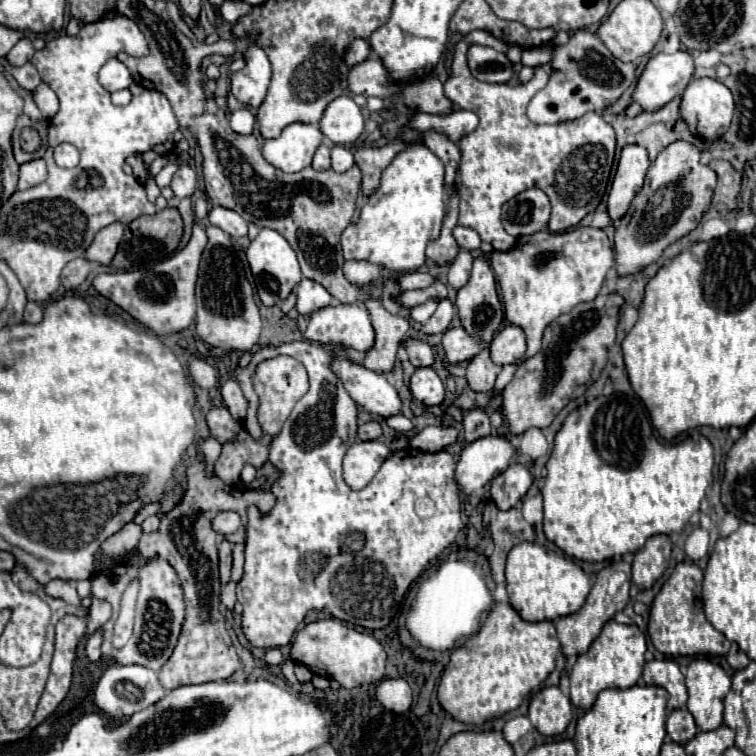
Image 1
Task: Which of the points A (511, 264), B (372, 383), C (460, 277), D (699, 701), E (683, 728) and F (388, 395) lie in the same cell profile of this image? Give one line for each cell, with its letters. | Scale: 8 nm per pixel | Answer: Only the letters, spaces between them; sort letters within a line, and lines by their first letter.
A
B F
C
D
E

